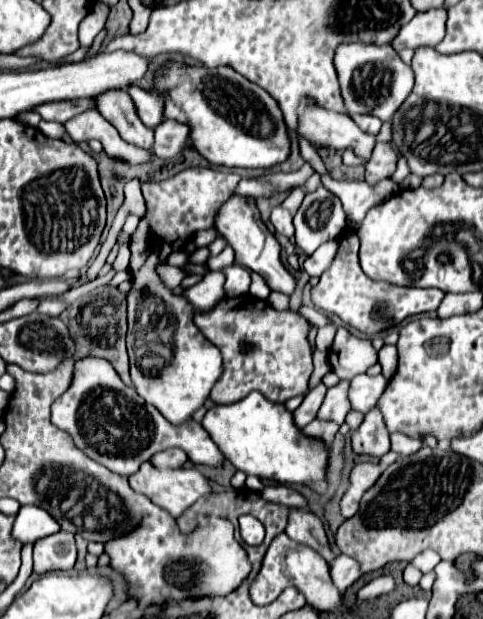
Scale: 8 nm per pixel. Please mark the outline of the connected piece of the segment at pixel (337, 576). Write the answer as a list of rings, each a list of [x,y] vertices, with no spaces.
[[[340,554],[330,566],[330,576],[334,578],[334,584],[338,586],[338,590],[344,592],[348,586],[352,586],[362,576],[362,570],[360,570],[358,560],[346,554]]]

